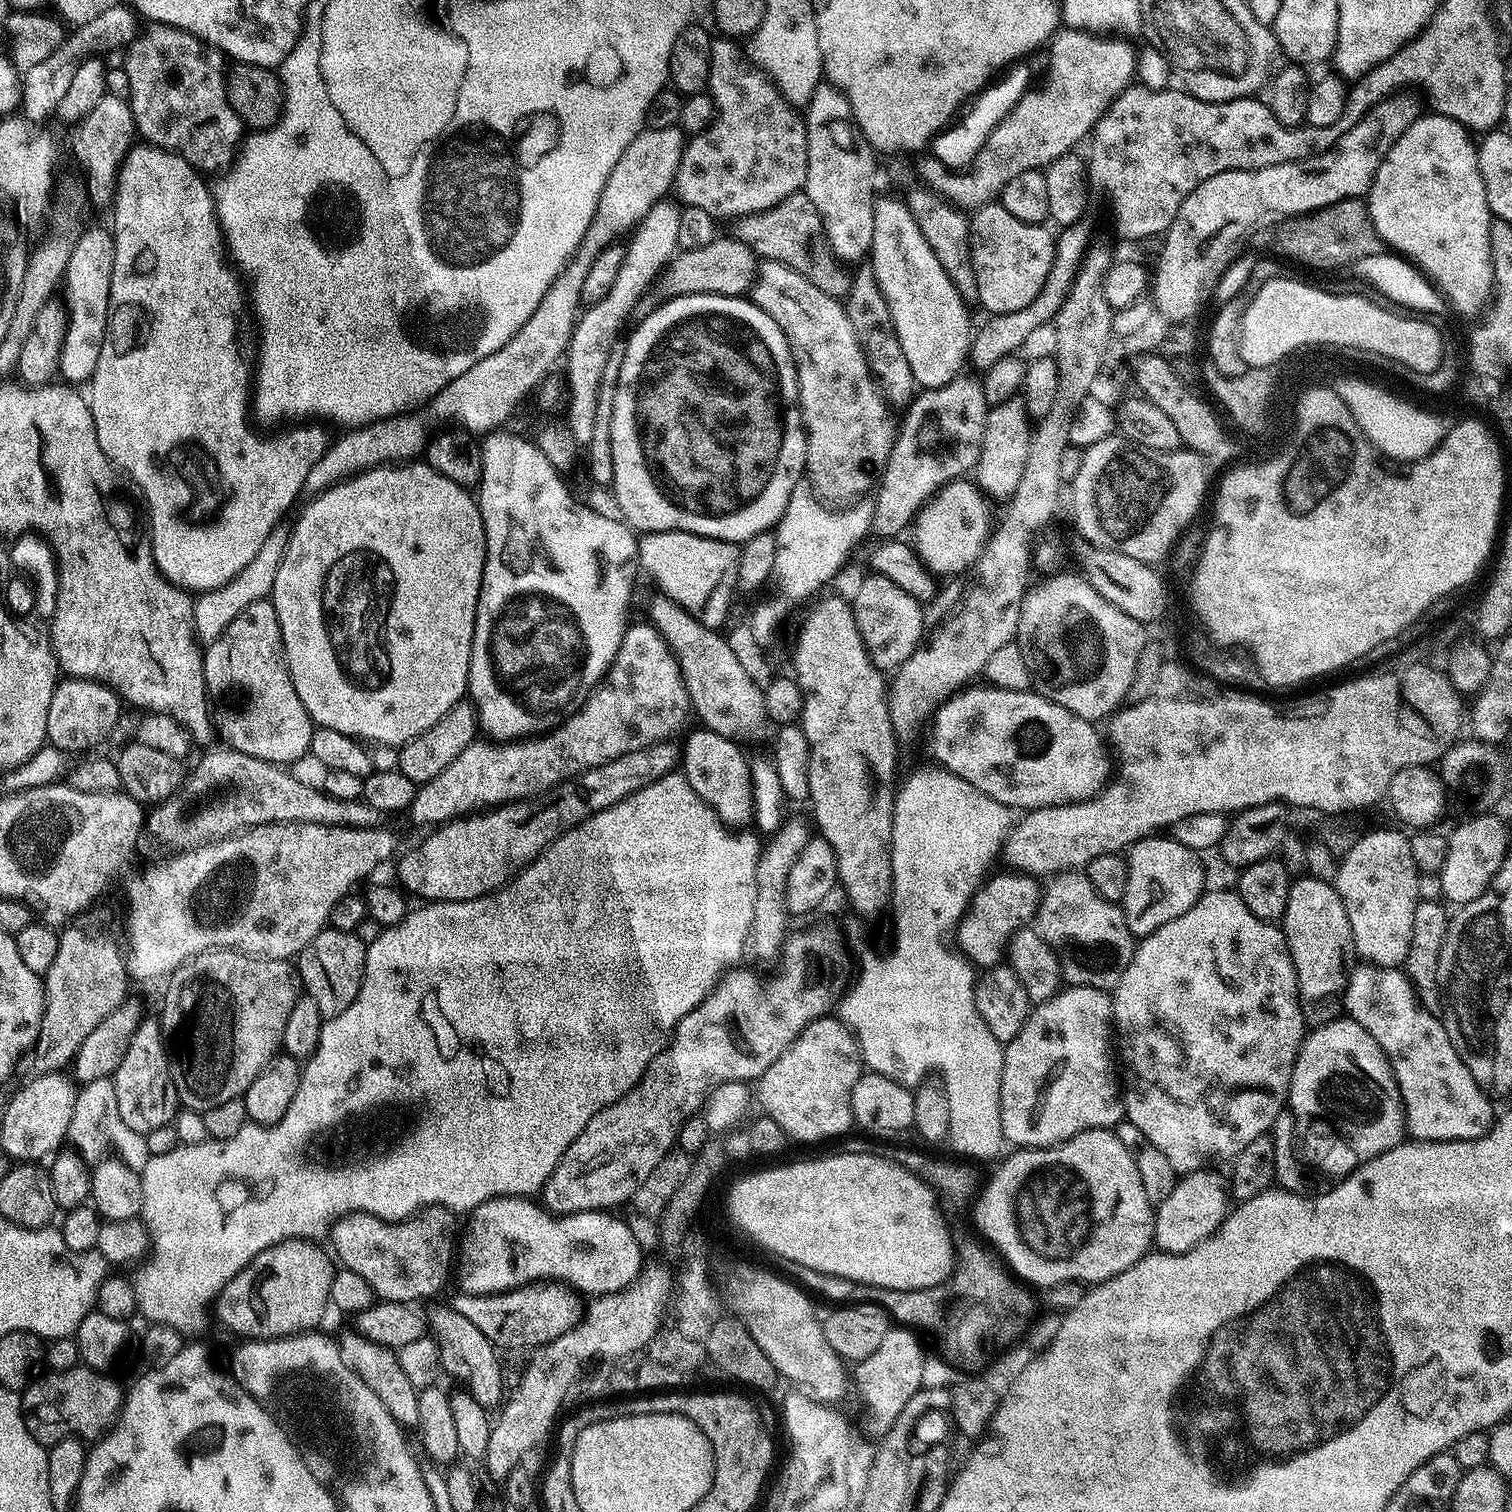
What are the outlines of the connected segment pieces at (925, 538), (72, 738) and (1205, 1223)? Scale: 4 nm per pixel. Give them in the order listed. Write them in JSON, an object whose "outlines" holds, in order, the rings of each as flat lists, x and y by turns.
{"outlines":[[[971,479,952,480,944,485,914,517,914,547,920,560,940,578,952,578,968,571,990,535,988,503,983,492]],[[64,678,59,681,54,690,54,698,50,698,50,714,46,714,46,734,48,735,47,743,51,747,59,748,61,753,68,754,68,752,80,752,76,754,84,754,87,748,96,748,112,731,116,728,116,723,120,720,120,707,122,707,122,701,115,692,106,684,100,684,97,680,81,680,79,678]],[[1213,1170,1186,1172,1177,1179,1174,1190,1162,1201,1155,1205,1156,1234,1154,1244,1162,1252,1185,1252,1198,1242,1210,1238,1220,1229,1221,1222,1230,1211,1230,1188,1218,1173]]]}

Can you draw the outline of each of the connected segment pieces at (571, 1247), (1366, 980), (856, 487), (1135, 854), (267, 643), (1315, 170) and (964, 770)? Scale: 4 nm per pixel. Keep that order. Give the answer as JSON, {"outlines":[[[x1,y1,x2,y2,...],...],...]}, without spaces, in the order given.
{"outlines":[[[497,1196,494,1199,487,1200,484,1203,480,1203,478,1207,472,1209,467,1217,467,1224,462,1228,462,1233,458,1242,458,1255,456,1258,456,1276,458,1272,458,1284,459,1291,470,1293,473,1296,483,1296,496,1292,508,1292,512,1288,524,1287,525,1284,535,1282,563,1282,576,1290,580,1294,589,1292,588,1296,595,1298,598,1296,605,1296,611,1292,621,1292,624,1287,630,1282,634,1282,634,1278,639,1274,642,1267,642,1249,640,1243,634,1238,634,1234,630,1234,630,1226,627,1219,621,1218,620,1220,608,1210,601,1210,599,1212,571,1212,568,1216,556,1215,543,1205,540,1205,537,1201,527,1197,520,1196]],[[1365,963,1364,968,1353,967,1344,991,1343,1011,1347,1019,1358,1022,1386,1054,1398,1082,1400,1097,1404,1103,1404,1122,1406,1132,1413,1140,1476,1140,1485,1136,1494,1123,1492,1104,1487,1092,1474,1082,1474,1074,1466,1070,1466,1062,1458,1058,1458,1050,1446,1034,1444,1021,1435,1012,1427,1012,1420,1005,1412,984,1400,968,1377,968,1375,964]],[[760,260,757,263,750,299,766,310,774,322,778,322,782,334,788,339,788,345,792,347,800,391,800,417,804,419,804,435,808,438,806,468,815,491,828,502,848,502,867,493,884,471,892,443,896,441,897,429,888,414,889,405,876,387,872,373,868,371,868,359,854,334,854,326,850,326,850,318,846,318,843,303,837,297,818,290,818,286,802,278,798,270,773,260]],[[1153,834,1137,840,1127,853,1128,885,1122,901,1124,917,1133,937,1149,936,1158,926,1174,922,1178,914,1186,914,1206,891,1204,864,1194,850,1168,834]],[[271,599,246,606,220,637,207,645,204,686,211,703,220,707,218,736,227,747,281,766,292,766,288,764,309,755,314,725,288,673,282,630]],[[1400,90,1378,102,1353,128,1346,130,1346,134,1342,134,1342,138,1338,138,1338,142,1334,142,1330,150,1322,154,1258,170,1230,170,1214,174,1214,178,1206,178,1206,182,1196,187,1182,202,1182,206,1178,206,1174,222,1170,222,1168,231,1163,233,1164,245,1160,248,1156,272,1154,268,1154,279,1150,284,1150,296,1156,299,1155,311,1172,320,1168,322,1173,325,1191,321,1191,316,1199,310,1200,303,1204,300,1204,291,1208,291,1208,294,1215,293,1220,279,1234,259,1235,248,1255,228,1260,228,1263,224,1276,226,1293,216,1303,216,1306,212,1325,208,1334,202,1367,197,1372,183,1376,181,1378,166,1382,166,1386,154,1390,154,1390,146,1394,146,1394,142,1398,142,1398,138,1402,138,1408,127,1422,115,1419,102,1409,92,1411,91]],[[991,686,976,687,965,687,941,704,934,713,931,721,932,752,936,755,935,763,939,767,948,769,982,790,982,794,1013,810,1076,804,1080,800,1092,799,1109,783,1114,764,1105,741,1102,736,1100,741,1099,734,1092,729,1095,727,1089,721,1039,696,1035,690,1015,692]]]}

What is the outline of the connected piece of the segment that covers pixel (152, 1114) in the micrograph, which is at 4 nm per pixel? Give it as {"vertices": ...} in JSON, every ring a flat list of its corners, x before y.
{"vertices":[[145,1019,137,1028,118,1070,114,1073,114,1087,114,1110,120,1115,122,1122,130,1126,130,1130,147,1134,150,1130,158,1130,158,1126,166,1126,175,1121,178,1101,172,1081,170,1052,155,1019]]}

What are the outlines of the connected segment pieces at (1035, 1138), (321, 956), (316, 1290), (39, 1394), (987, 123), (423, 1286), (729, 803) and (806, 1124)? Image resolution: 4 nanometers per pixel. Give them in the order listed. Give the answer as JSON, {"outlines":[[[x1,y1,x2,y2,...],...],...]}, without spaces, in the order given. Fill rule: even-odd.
{"outlines":[[[1068,986,1051,996,1046,1002,1035,1005,1028,1013,1028,1020,1018,1030,1018,1034,1008,1044,1003,1045,1004,1065,1000,1079,1000,1121,1004,1131,1004,1139,1012,1146,1020,1148,1051,1148,1061,1140,1069,1140,1091,1128,1115,1129,1121,1120,1125,1119,1124,1101,1118,1095,1118,1072,1112,1069,1114,1064,1114,1021,1112,1019,1112,997,1103,988,1082,988]],[[326,926,314,937,298,957,298,975,303,991,314,1003,325,1020,333,1020,350,1002,356,1000,358,990,364,977,364,963,368,953,365,944,358,939,355,932,343,932]],[[293,1238,291,1240,283,1240,277,1244,271,1244,266,1250,262,1250,245,1268,240,1271,237,1276,230,1278,230,1282,226,1282,226,1286,220,1291,220,1295,214,1301,214,1316,221,1320,226,1327,232,1332,237,1332,240,1338,247,1338,249,1340,281,1340,284,1336,294,1336,301,1332,306,1332,317,1327,316,1324,324,1316,324,1311,329,1311,331,1298,331,1282,334,1273,334,1260,327,1252,323,1252,319,1248,319,1243,313,1242,308,1238]],[[87,1366,37,1375,22,1393,25,1424,37,1442,45,1446,57,1444,64,1436,79,1436,95,1442,112,1427,125,1393,103,1371]],[[1018,62,1011,65,1004,75,993,81,992,85,981,89,971,99,970,108,944,131,937,133,930,142,931,155,940,164,953,170,962,170,971,164,977,156,978,150,985,145,986,138,997,128,998,122,1002,120,1018,104,1025,93,1032,86,1032,72,1026,62],[957,123,957,124,956,124],[956,124,956,125,955,125]],[[428,1205,405,1220,389,1221,365,1212,351,1212,338,1218,330,1230,333,1253,337,1261,350,1271,366,1279,380,1300,400,1303,420,1302,422,1298,434,1295,446,1282,452,1272,456,1241,458,1238,457,1217,449,1208]],[[700,726,682,744,682,771,690,782,694,794,714,810,716,817,729,830,744,830,754,820,754,794,752,793,752,765,744,757,745,749,722,734,714,734]],[[831,1015,821,1016,818,1020,811,1020,800,1037,791,1044,766,1070,758,1081,758,1104,761,1104,763,1115,768,1116,793,1141,805,1140,812,1144,815,1140,828,1140,831,1136,843,1137,853,1127,852,1118,852,1091,862,1074,860,1047,851,1029,843,1020]]]}

